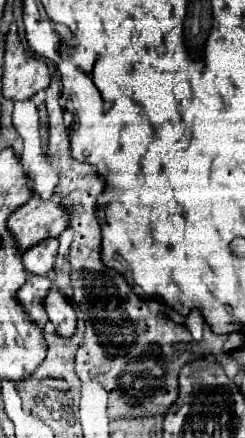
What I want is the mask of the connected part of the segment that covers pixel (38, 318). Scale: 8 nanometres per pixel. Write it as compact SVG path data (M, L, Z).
M31 275L17 293L20 306L41 329L49 320L42 300L51 287L52 283L46 276Z

